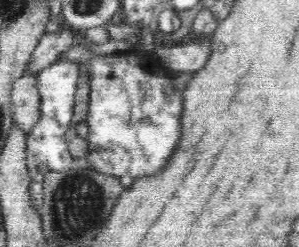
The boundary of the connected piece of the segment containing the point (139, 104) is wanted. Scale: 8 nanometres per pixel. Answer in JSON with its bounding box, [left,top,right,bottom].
[79,52,184,177]

